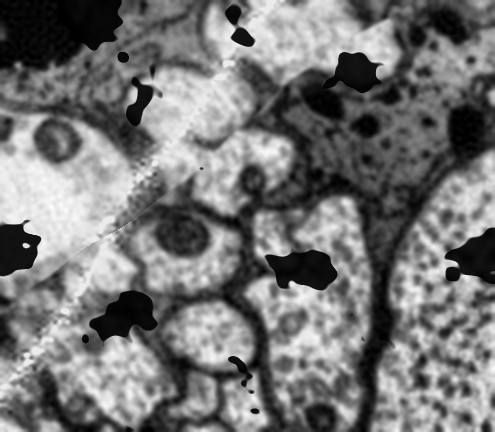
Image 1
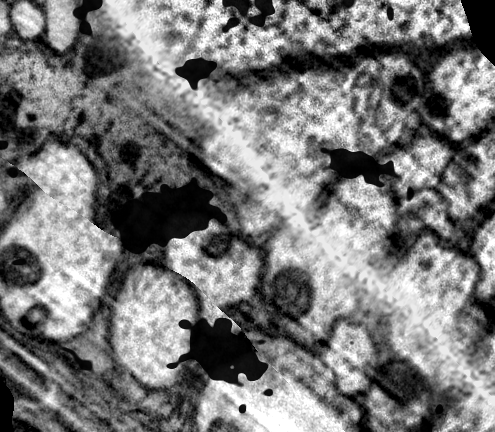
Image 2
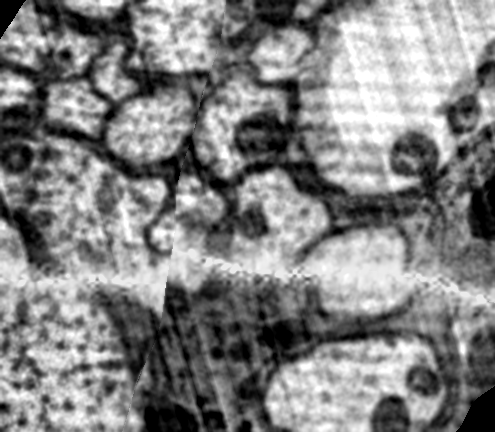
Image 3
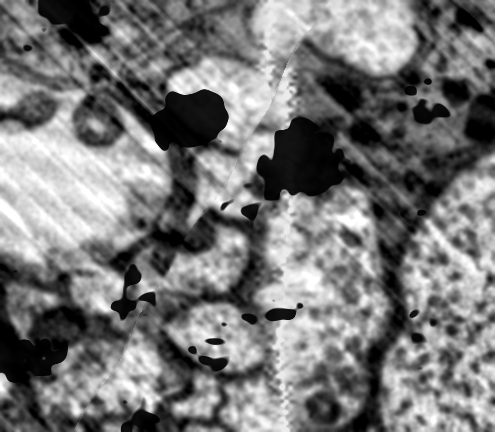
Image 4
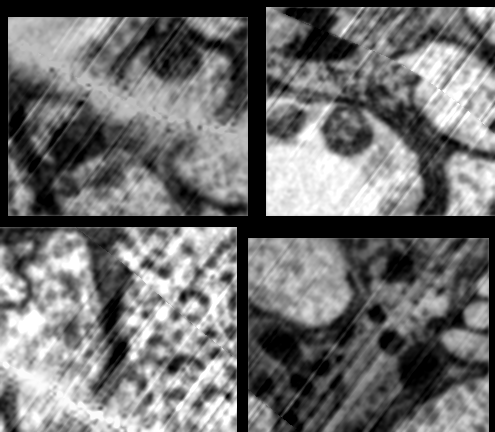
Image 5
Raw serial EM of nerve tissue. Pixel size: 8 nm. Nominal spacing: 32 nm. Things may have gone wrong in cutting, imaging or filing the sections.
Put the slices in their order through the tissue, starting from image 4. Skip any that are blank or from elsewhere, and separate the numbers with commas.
4, 5, 3, 1, 2

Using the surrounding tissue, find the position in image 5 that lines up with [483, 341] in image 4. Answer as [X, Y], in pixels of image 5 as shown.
[206, 379]

